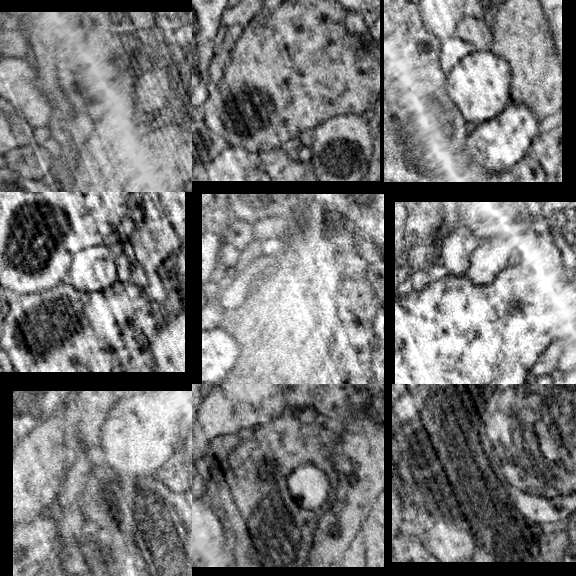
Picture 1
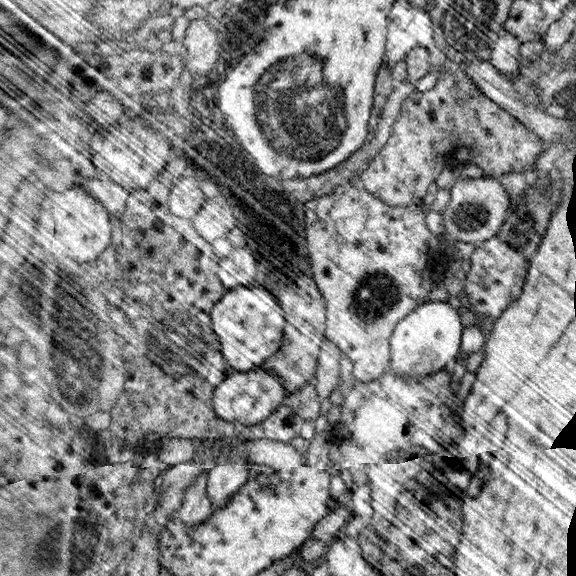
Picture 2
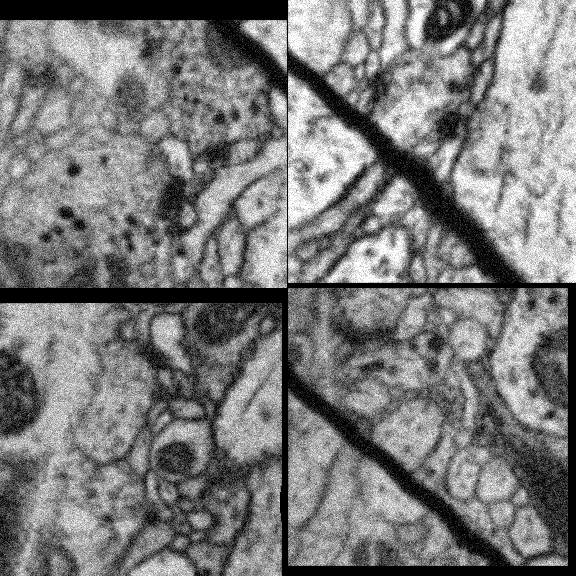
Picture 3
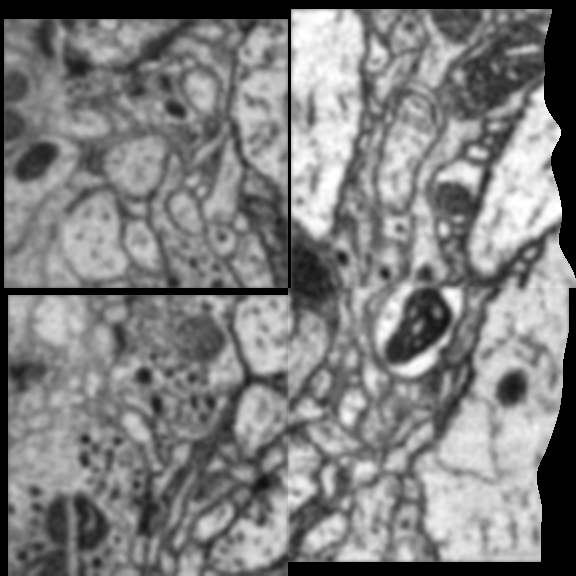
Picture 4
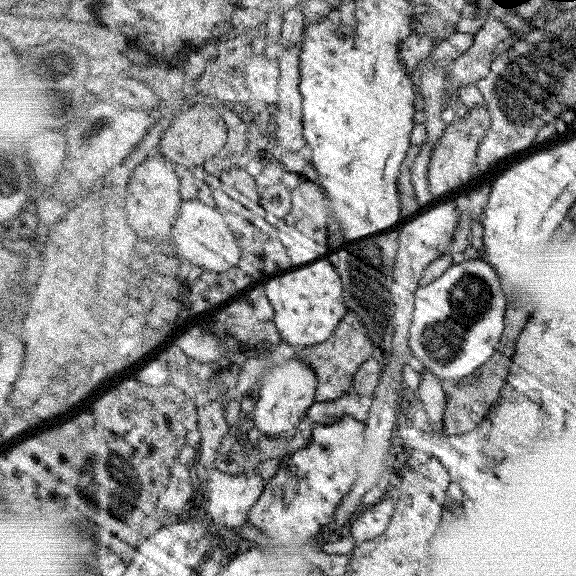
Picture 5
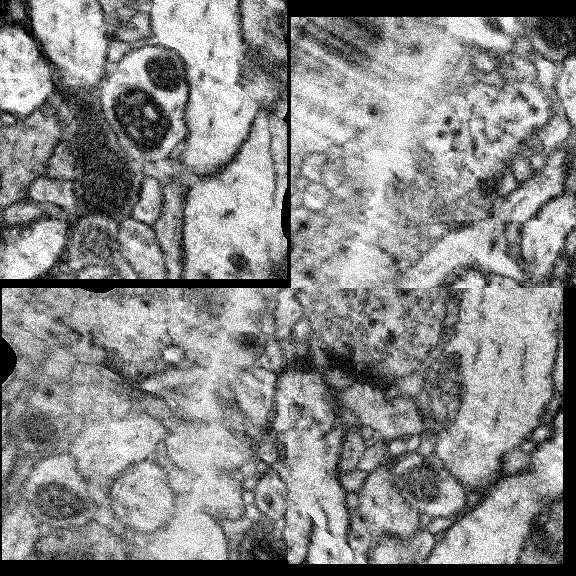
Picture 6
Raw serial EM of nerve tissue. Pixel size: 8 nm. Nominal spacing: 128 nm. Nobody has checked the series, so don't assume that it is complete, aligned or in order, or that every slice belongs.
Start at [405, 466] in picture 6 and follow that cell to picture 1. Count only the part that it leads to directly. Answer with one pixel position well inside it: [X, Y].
[343, 149]

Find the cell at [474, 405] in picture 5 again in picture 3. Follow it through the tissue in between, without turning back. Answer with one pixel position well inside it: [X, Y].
[211, 559]

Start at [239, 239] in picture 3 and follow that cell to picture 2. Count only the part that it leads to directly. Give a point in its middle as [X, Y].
[199, 507]

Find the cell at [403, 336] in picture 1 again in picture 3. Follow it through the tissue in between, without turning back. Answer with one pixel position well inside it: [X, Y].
[340, 151]

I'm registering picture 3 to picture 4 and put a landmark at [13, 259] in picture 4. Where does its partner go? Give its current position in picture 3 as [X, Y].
[319, 504]

